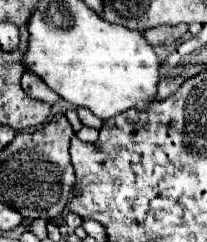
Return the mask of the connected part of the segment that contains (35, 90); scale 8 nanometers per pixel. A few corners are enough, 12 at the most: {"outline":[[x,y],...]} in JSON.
{"outline":[[36,73],[22,75],[22,89],[46,103],[60,97]]}

